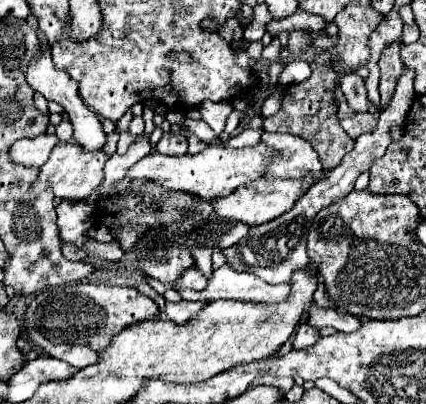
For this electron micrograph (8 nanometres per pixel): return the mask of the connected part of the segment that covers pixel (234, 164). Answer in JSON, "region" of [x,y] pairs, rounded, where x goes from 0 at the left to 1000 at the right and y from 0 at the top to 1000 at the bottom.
{"region":[[[606,354],[596,364],[568,364],[568,369],[540,369],[540,364],[507,364],[493,359],[484,364],[474,379],[465,384],[376,384],[352,379],[338,394],[329,394],[300,428],[296,438],[272,453],[258,468],[244,468],[239,483],[263,483],[272,473],[286,473],[310,443],[357,443],[371,448],[380,463],[399,468],[399,473],[437,473],[437,478],[455,478],[474,493],[498,498],[502,488],[535,488],[540,478],[549,478],[549,468],[559,468],[563,458],[577,453],[596,453],[606,443],[624,438],[624,408],[634,408],[634,389],[643,389],[643,379],[634,379],[634,369],[624,369],[624,359]]]}

